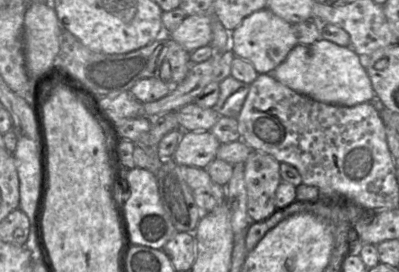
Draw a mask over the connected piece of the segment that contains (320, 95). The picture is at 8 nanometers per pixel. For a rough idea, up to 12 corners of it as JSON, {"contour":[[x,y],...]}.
{"contour":[[298,44],[269,74],[325,104],[376,100],[359,55]]}

